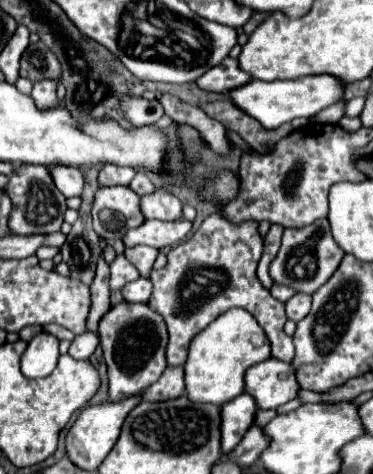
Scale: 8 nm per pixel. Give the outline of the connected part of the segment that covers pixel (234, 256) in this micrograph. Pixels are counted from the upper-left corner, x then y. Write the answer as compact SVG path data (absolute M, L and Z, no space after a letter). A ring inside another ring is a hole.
M220 212L208 216L202 226L198 228L198 232L186 240L180 242L176 248L172 248L168 252L168 264L162 270L154 270L150 280L154 284L154 292L150 296L150 306L166 320L168 326L168 334L170 334L170 342L166 348L166 358L168 358L168 366L182 366L186 362L188 356L188 346L192 342L192 338L202 332L210 322L214 322L220 314L224 314L230 308L244 308L248 310L258 324L264 328L268 340L272 342L272 356L284 362L290 362L294 356L294 344L292 338L284 334L284 322L286 322L286 314L284 314L284 304L280 300L276 300L270 290L266 290L258 276L256 276L256 266L260 262L262 256L262 238L258 234L258 224L256 222L244 222L244 224L230 224L228 220L224 220L220 216ZM186 280L186 288L202 288L202 306L198 300L192 300L190 304L182 304L180 302L180 288Z

